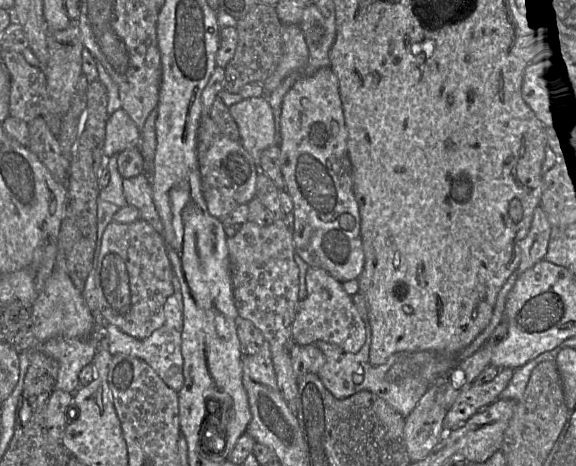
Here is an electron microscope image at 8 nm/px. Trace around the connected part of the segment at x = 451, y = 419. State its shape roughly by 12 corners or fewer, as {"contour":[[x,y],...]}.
{"contour":[[515,369],[486,383],[471,383],[443,421],[445,431],[465,423],[499,398]]}

